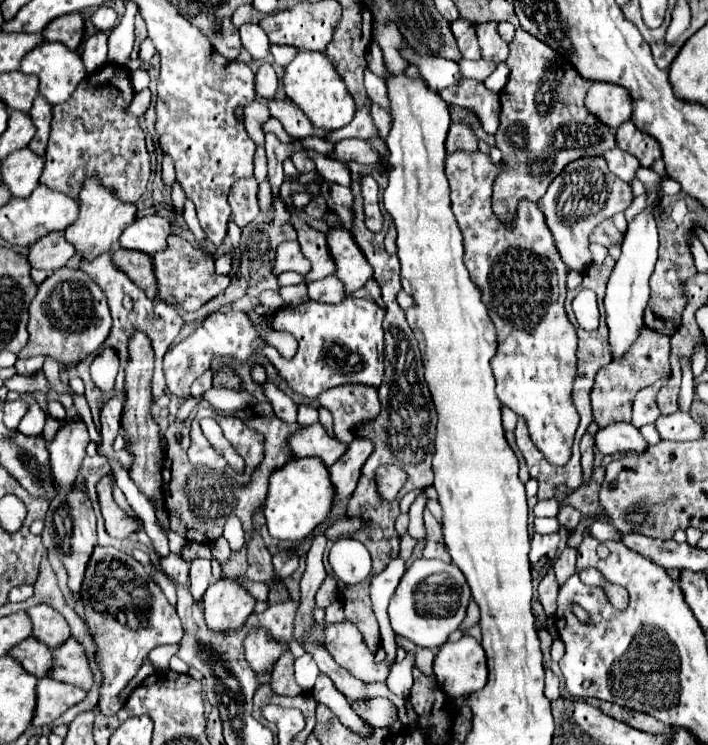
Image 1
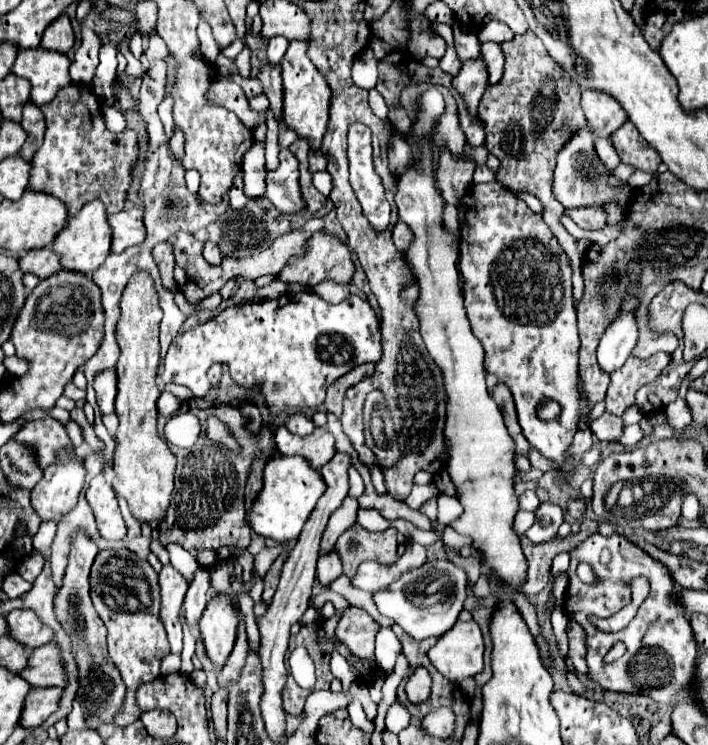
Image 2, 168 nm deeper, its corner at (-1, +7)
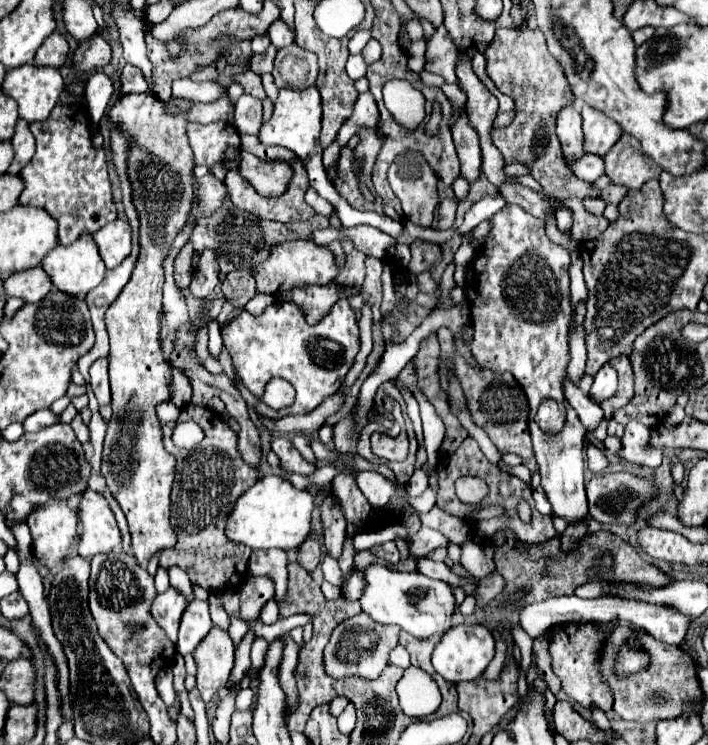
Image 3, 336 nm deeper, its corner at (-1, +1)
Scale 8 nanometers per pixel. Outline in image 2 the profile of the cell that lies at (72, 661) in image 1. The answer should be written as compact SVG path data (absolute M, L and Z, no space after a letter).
M49 642L41 648L35 648L29 656L29 664L19 672L23 680L29 682L31 688L49 688L49 686L65 686L65 670L59 658L59 648L55 642Z

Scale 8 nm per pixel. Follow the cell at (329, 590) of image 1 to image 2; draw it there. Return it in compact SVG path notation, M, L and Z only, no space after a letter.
M333 548L329 554L319 558L319 562L317 562L317 578L319 578L321 584L331 584L341 574L343 574L341 560L339 560L337 550Z

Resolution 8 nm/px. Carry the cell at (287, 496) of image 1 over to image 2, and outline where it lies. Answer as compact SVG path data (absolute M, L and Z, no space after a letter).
M279 456L275 460L269 460L263 470L263 488L251 506L247 524L255 534L263 538L271 538L277 544L293 544L323 492L325 482L321 474L313 470L305 458Z

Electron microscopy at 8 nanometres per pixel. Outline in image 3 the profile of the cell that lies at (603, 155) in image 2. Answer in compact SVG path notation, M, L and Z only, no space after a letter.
M585 154L581 160L577 160L577 164L569 166L573 170L573 174L585 182L595 182L597 178L601 178L605 174L605 162L601 156L597 154Z

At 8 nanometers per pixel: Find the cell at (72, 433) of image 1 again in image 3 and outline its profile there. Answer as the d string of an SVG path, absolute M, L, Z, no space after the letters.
M49 498L49 502L33 510L27 524L35 542L35 556L49 568L55 568L77 534L79 516L67 500Z

